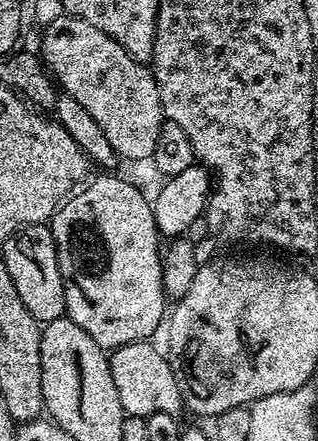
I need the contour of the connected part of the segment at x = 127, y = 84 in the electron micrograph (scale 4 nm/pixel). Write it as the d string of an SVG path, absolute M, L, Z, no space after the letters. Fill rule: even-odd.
M63 16L44 30L42 61L54 75L59 89L86 108L121 159L151 159L158 132L165 124L156 77L145 63L134 60L122 44L86 20Z

